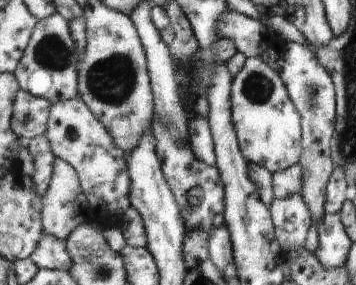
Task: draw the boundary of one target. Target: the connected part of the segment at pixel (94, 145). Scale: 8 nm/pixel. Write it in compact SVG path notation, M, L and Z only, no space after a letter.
M76 94L72 99L56 102L50 106L45 136L48 138L52 153L68 165L71 165L78 174L82 193L86 196L89 205L92 207L106 207L108 213L114 213L116 217L122 217L124 212L131 207L129 191L130 178L127 172L127 165L124 161L124 151L113 142L112 136L105 125L95 116L86 104L80 99L80 94Z

